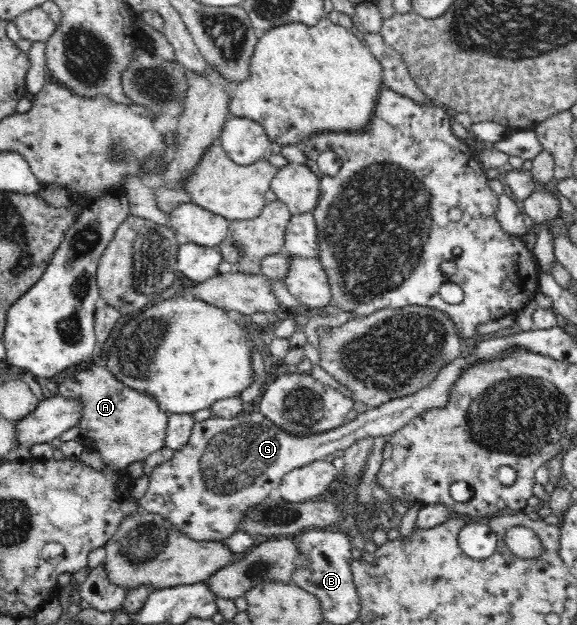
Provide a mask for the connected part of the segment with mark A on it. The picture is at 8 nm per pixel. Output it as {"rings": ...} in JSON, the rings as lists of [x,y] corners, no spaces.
{"rings":[[[94,364],[85,371],[70,373],[57,385],[56,394],[83,399],[85,410],[77,423],[87,431],[83,446],[98,451],[102,460],[114,470],[123,471],[167,445],[169,414],[159,408],[152,396],[128,387],[106,366]]]}

